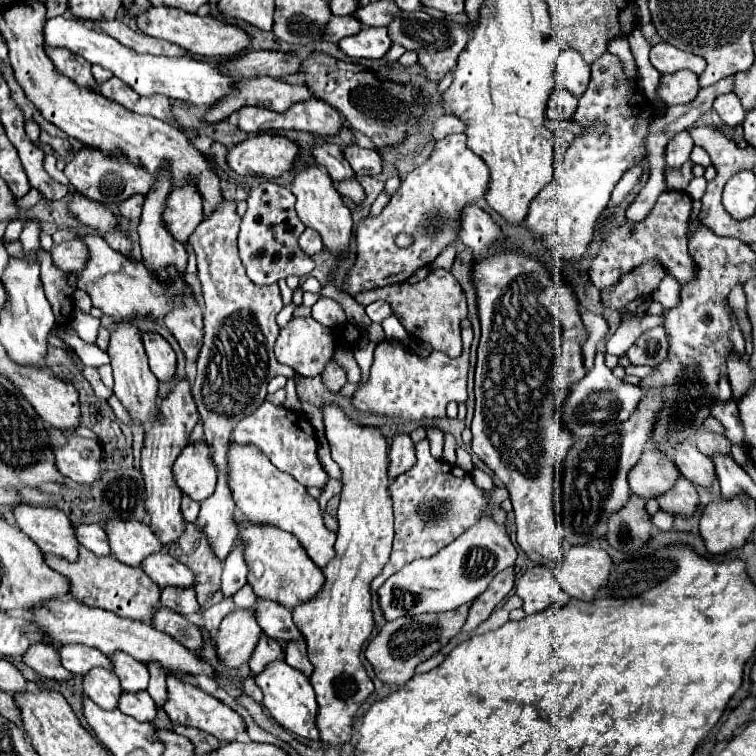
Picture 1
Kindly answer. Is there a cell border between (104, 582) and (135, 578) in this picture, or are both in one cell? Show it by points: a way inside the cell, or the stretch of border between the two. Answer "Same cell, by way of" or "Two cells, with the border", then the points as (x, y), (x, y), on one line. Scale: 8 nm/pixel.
Same cell, by way of (119, 586)

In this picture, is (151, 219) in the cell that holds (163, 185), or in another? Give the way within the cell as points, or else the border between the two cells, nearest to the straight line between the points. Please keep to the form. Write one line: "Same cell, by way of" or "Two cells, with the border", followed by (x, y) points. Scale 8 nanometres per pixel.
Same cell, by way of (153, 202)

